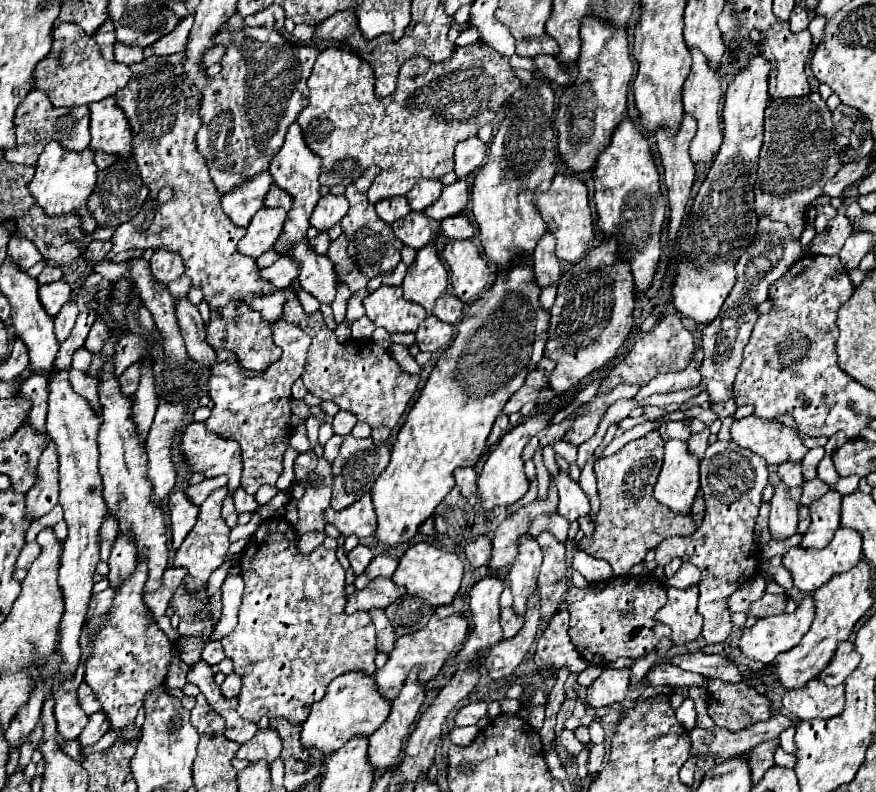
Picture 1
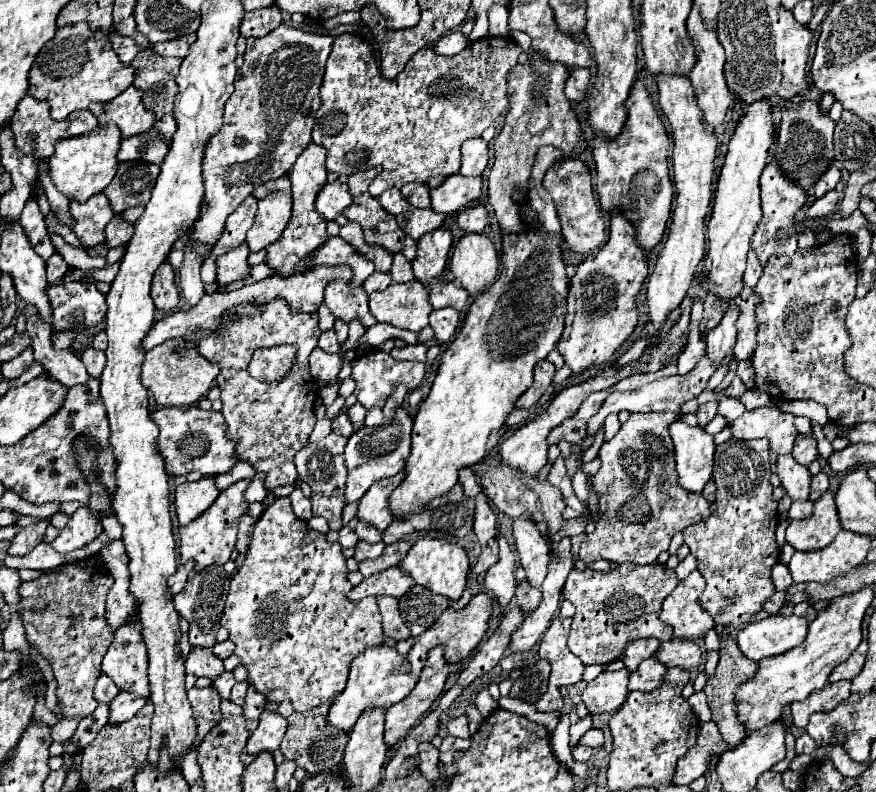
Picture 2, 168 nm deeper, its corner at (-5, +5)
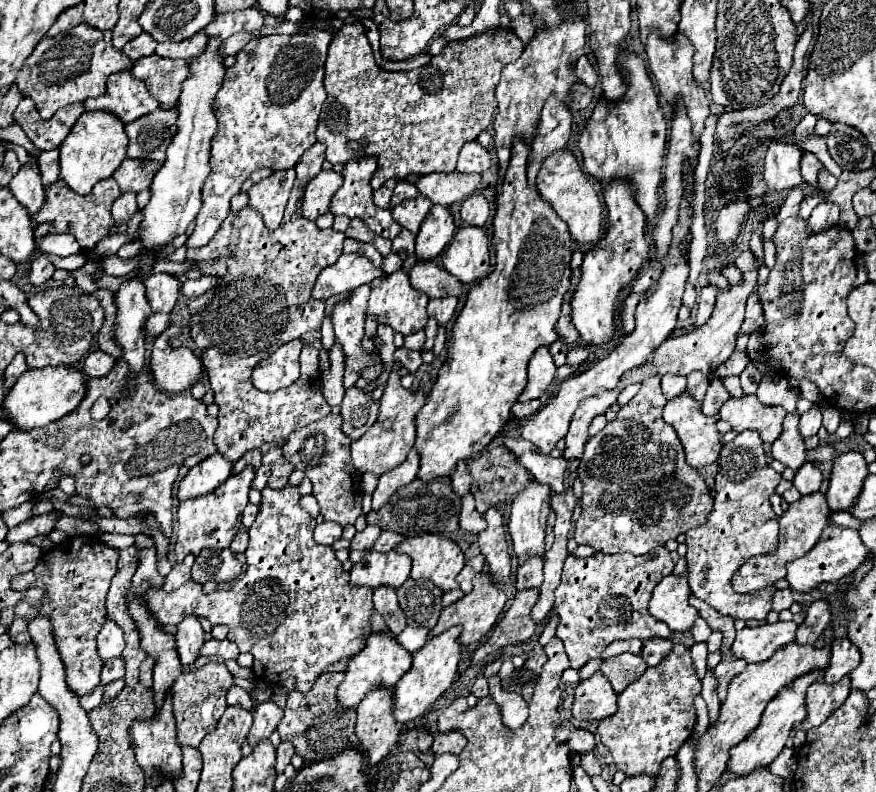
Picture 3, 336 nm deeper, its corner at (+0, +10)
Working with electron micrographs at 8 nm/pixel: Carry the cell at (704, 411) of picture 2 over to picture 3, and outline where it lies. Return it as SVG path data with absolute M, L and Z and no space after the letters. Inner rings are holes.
M694 371L694 373L688 375L688 391L690 391L690 395L692 395L698 403L704 401L708 385L710 385L710 381L708 381L708 377L704 377L702 373Z

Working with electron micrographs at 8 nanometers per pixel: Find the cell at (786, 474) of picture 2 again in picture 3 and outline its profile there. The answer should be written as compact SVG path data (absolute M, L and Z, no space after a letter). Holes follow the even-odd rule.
M798 411L788 413L784 419L782 435L772 443L772 457L792 471L798 471L802 463L806 463L806 447L798 433Z

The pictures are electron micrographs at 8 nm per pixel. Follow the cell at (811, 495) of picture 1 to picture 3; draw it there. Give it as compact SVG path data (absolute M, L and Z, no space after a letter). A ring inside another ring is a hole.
M804 463L796 471L792 483L794 483L794 487L802 495L808 495L808 493L814 493L814 491L820 489L820 485L822 485L822 473L820 473L820 469L814 463Z

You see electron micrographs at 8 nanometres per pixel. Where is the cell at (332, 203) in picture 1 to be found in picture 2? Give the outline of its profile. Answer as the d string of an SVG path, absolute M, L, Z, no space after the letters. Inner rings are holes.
M339 180L333 184L325 184L315 200L315 208L325 220L335 220L335 216L339 216L349 204L351 194L347 190L347 184Z

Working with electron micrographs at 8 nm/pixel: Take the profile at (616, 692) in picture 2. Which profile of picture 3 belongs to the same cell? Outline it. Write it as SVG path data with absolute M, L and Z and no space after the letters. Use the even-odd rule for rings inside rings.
M600 671L580 681L574 695L576 701L572 707L572 715L580 721L600 721L616 713L618 693L610 687L610 681Z

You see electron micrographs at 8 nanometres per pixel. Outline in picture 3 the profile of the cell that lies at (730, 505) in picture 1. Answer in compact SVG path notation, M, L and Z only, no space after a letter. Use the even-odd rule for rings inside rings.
M742 431L722 447L714 487L714 509L706 523L686 531L690 589L700 601L706 601L722 615L746 621L766 619L770 611L770 599L776 587L758 589L754 595L738 595L732 587L732 577L750 557L774 555L772 551L778 545L778 519L772 511L770 497L776 493L780 479L782 475L766 463L762 439L756 431Z

